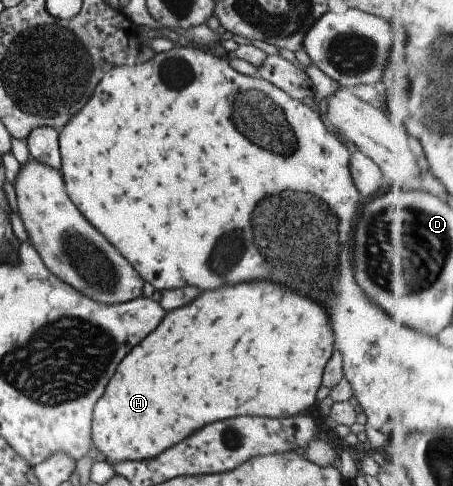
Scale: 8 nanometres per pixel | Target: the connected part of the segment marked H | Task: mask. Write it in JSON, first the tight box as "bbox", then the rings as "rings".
{"bbox":[91,281,334,464],"rings":[[[250,281],[250,283],[240,283],[240,285],[226,285],[220,289],[200,293],[200,297],[196,297],[192,303],[188,303],[172,313],[166,313],[162,317],[160,325],[148,337],[144,337],[144,341],[140,341],[116,367],[114,377],[110,379],[110,383],[102,391],[100,399],[92,407],[91,443],[99,453],[98,459],[108,464],[122,463],[122,461],[148,461],[182,441],[192,431],[196,431],[202,425],[212,423],[212,421],[238,417],[238,415],[260,415],[266,419],[282,419],[306,411],[308,407],[316,403],[315,395],[321,386],[324,365],[334,350],[332,341],[334,341],[332,327],[328,325],[328,315],[320,307],[320,303],[314,303],[312,299],[308,299],[300,293],[292,293],[290,289],[284,289],[282,285],[276,285],[272,281]]]}

